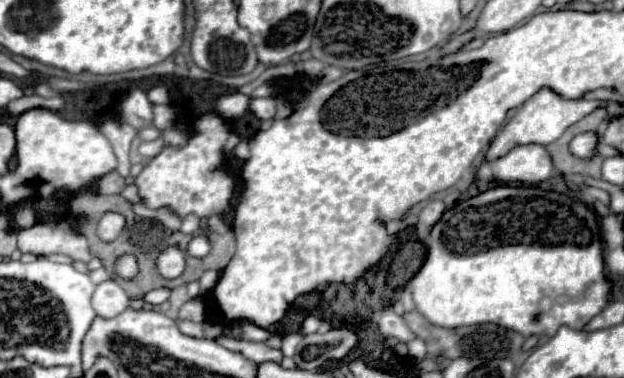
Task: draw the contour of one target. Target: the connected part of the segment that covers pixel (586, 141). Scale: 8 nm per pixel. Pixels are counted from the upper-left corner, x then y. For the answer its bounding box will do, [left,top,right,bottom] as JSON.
[570,131,600,159]

